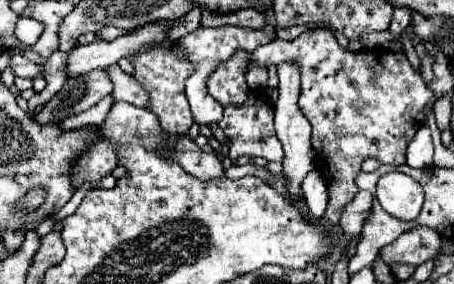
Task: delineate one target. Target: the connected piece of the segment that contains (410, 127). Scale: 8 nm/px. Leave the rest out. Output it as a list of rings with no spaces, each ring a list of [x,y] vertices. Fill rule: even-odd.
[[[315,29],[305,31],[293,41],[275,39],[251,53],[251,59],[261,65],[279,65],[281,61],[299,61],[301,84],[298,106],[309,119],[313,133],[311,145],[315,151],[317,171],[329,187],[329,205],[321,219],[323,229],[333,231],[339,225],[343,207],[357,195],[355,177],[361,171],[365,157],[375,157],[381,163],[403,165],[405,153],[419,125],[417,115],[433,99],[433,91],[417,75],[405,53],[379,51],[349,51],[339,45],[335,35]]]

